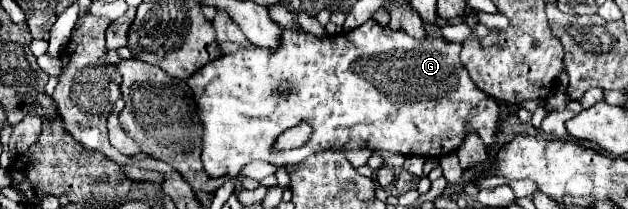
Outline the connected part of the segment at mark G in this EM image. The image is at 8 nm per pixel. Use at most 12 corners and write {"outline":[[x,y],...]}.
{"outline":[[370,19],[220,55],[186,81],[204,171],[442,157],[500,107],[460,43]]}

